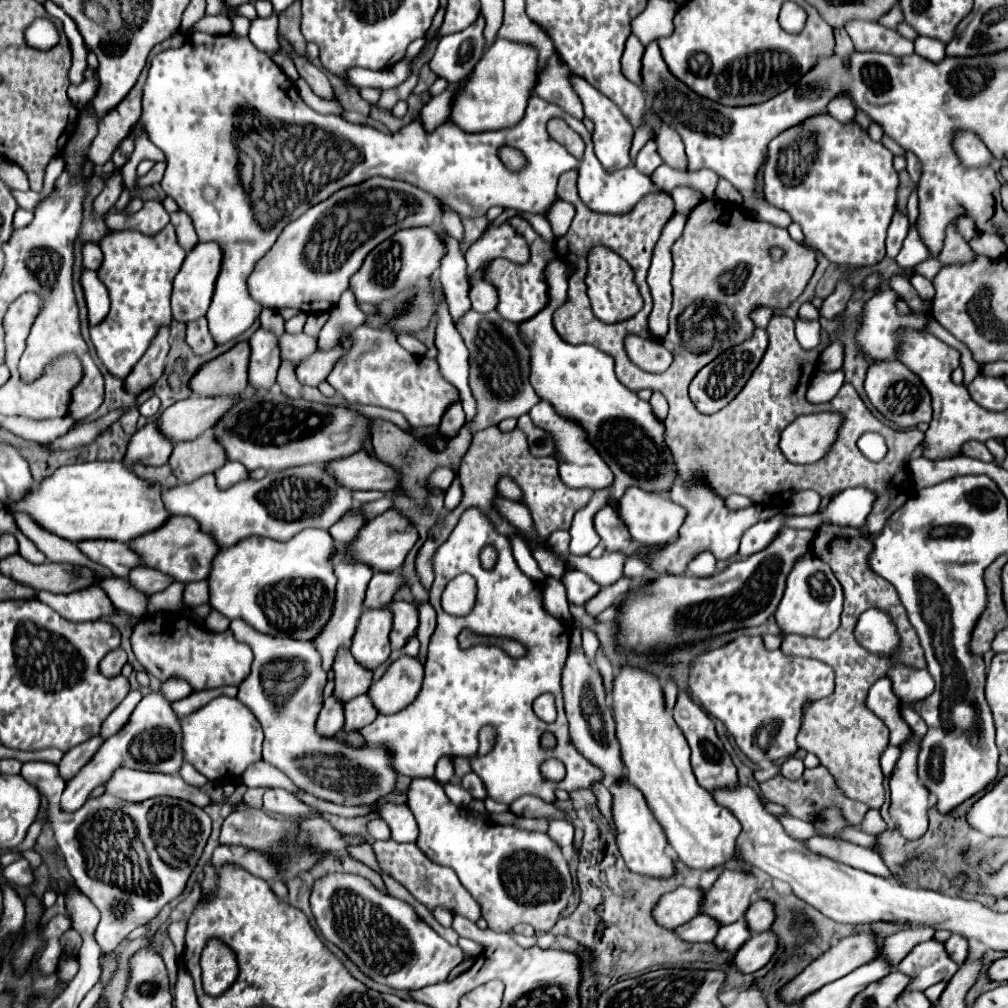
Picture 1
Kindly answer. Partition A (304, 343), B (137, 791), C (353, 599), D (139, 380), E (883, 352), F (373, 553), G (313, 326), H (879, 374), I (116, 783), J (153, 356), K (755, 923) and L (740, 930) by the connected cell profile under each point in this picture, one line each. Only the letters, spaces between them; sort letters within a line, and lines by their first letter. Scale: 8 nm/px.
A
B I
C
D J
E
F
G
H
K
L

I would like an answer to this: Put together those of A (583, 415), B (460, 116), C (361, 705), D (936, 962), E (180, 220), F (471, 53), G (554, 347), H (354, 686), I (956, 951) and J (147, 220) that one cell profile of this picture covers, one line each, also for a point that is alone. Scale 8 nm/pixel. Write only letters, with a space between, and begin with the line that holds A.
A G
B
C
D
E
F
H
I
J

